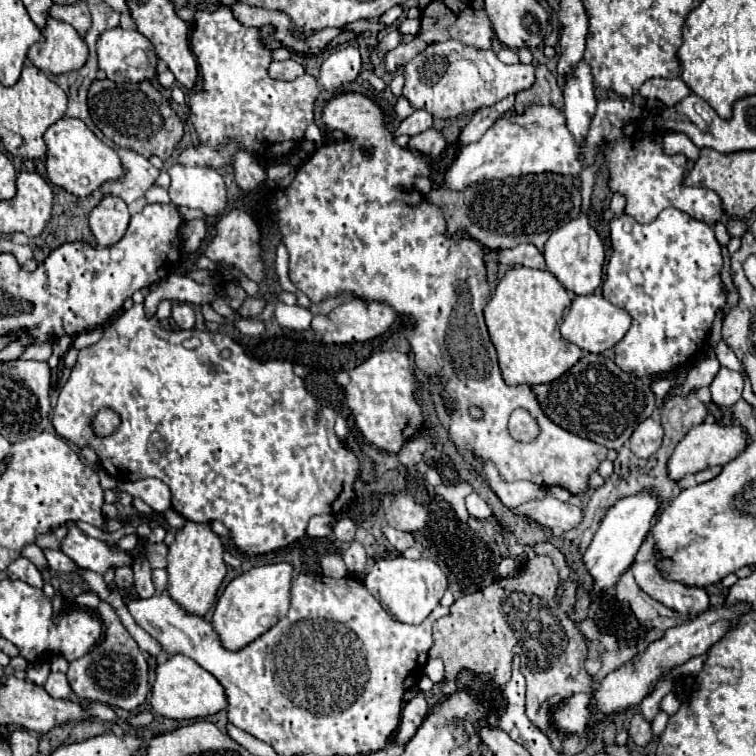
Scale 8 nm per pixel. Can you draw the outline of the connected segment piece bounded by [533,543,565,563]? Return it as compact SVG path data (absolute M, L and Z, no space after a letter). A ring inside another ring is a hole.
M535 543L535 545L533 545L533 551L535 551L537 555L549 555L549 557L553 557L555 563L565 563L565 559L563 559L563 555L559 553L559 549L555 549L555 545L551 545L551 543Z

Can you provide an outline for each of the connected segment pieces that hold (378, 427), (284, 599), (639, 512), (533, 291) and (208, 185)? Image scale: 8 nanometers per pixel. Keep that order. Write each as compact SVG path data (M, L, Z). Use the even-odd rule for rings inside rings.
M377 351L351 369L349 377L351 381L345 387L345 403L353 415L355 427L361 431L363 439L377 449L385 453L399 453L403 443L407 443L425 421L421 407L413 397L417 379L413 375L409 355L401 351Z
M273 563L263 567L251 567L249 571L235 577L223 591L223 595L217 601L217 607L213 611L213 627L221 637L223 647L237 651L263 635L267 629L271 629L279 619L285 617L289 609L289 589L291 589L291 577L293 577L293 565Z
M639 493L639 495L631 495L631 497L617 501L605 513L599 529L595 531L593 541L589 543L587 551L583 553L583 563L593 577L593 593L595 595L617 585L621 575L633 565L641 543L651 529L651 521L657 511L657 505L659 505L659 501L651 493Z
M515 265L503 275L483 315L507 385L551 383L581 359L581 349L565 341L559 333L569 307L571 295L549 271Z
M169 167L169 197L175 205L201 209L208 217L224 211L228 203L223 177L209 167Z

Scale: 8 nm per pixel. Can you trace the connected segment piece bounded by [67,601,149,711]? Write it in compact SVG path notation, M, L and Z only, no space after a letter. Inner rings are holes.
M105 601L97 607L97 617L101 617L101 623L105 625L105 637L85 655L77 661L69 663L67 679L73 689L73 693L87 701L99 701L111 707L137 711L139 705L147 699L149 683L147 683L147 661L139 649L139 645L133 641L133 637L127 633L119 617L115 615L113 607Z

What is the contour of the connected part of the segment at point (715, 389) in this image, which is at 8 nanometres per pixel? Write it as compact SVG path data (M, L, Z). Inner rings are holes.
M721 367L713 383L709 385L711 399L719 407L731 407L741 399L743 391L743 375L739 371L731 371L727 367Z

